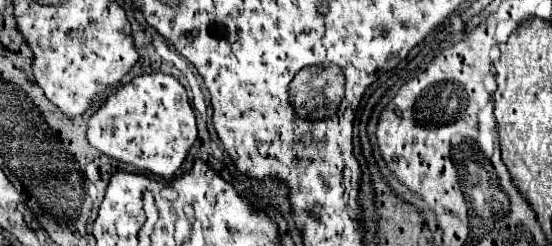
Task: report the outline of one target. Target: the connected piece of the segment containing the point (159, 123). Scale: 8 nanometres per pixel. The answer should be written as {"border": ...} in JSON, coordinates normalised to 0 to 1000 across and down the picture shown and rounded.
{"border":[[[290,289],[259,301],[245,313],[237,337],[216,354],[205,386],[197,386],[194,419],[187,435],[179,435],[179,451],[161,476],[158,565],[183,622],[190,622],[212,654],[234,663],[234,671],[248,679],[252,695],[266,695],[281,720],[306,736],[328,687],[332,654],[339,646],[342,606],[357,573],[353,451],[342,427],[342,394],[339,394],[335,354],[317,313]]]}

